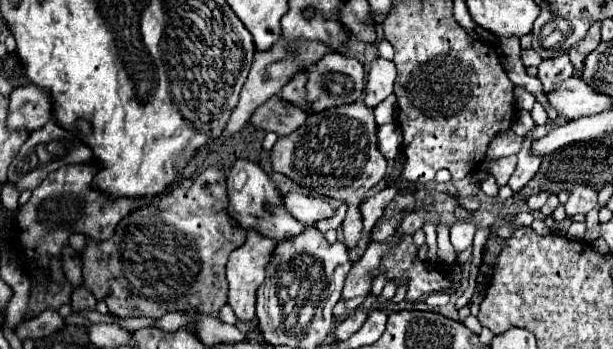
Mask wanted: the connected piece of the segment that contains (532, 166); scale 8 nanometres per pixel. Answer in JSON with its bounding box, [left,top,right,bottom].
[509,129,543,193]

